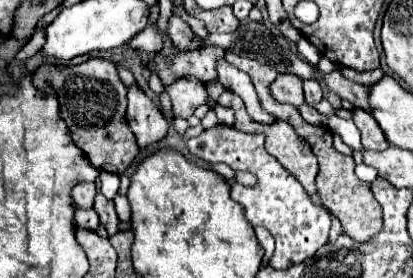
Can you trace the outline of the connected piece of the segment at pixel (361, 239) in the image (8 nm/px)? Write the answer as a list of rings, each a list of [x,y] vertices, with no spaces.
[[[226,52],[226,60],[230,64],[234,64],[236,68],[244,70],[250,74],[254,86],[256,86],[256,92],[258,92],[258,98],[260,98],[260,104],[266,112],[270,112],[274,118],[278,120],[286,120],[292,124],[292,128],[312,146],[316,158],[318,158],[318,176],[316,176],[316,190],[320,194],[320,200],[322,204],[342,222],[342,228],[344,228],[344,234],[348,238],[352,238],[356,244],[364,244],[364,242],[370,242],[382,228],[382,208],[378,204],[378,200],[374,198],[372,194],[372,186],[368,182],[362,182],[356,178],[354,174],[354,158],[350,156],[344,156],[340,154],[334,144],[332,144],[332,134],[326,126],[312,126],[308,122],[304,122],[304,118],[300,116],[300,112],[296,108],[292,108],[290,104],[280,104],[272,98],[270,94],[270,84],[272,80],[276,80],[278,72],[274,68],[268,68],[256,60],[248,60],[248,58],[242,58],[242,56],[236,56],[232,52]]]

